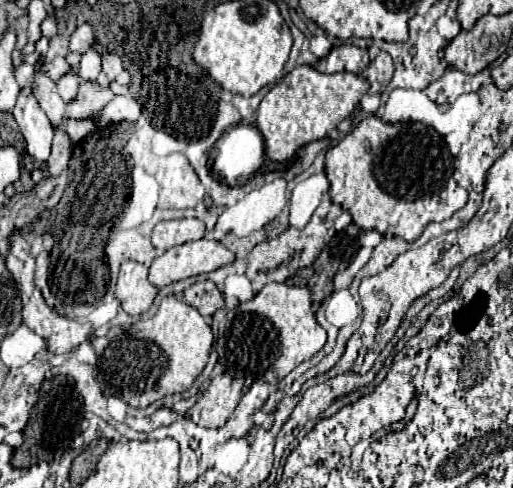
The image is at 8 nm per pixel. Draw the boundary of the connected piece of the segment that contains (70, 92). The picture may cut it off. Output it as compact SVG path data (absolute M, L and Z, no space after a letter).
M65 75L56 83L58 93L66 103L76 96L81 82L83 79L78 75Z

